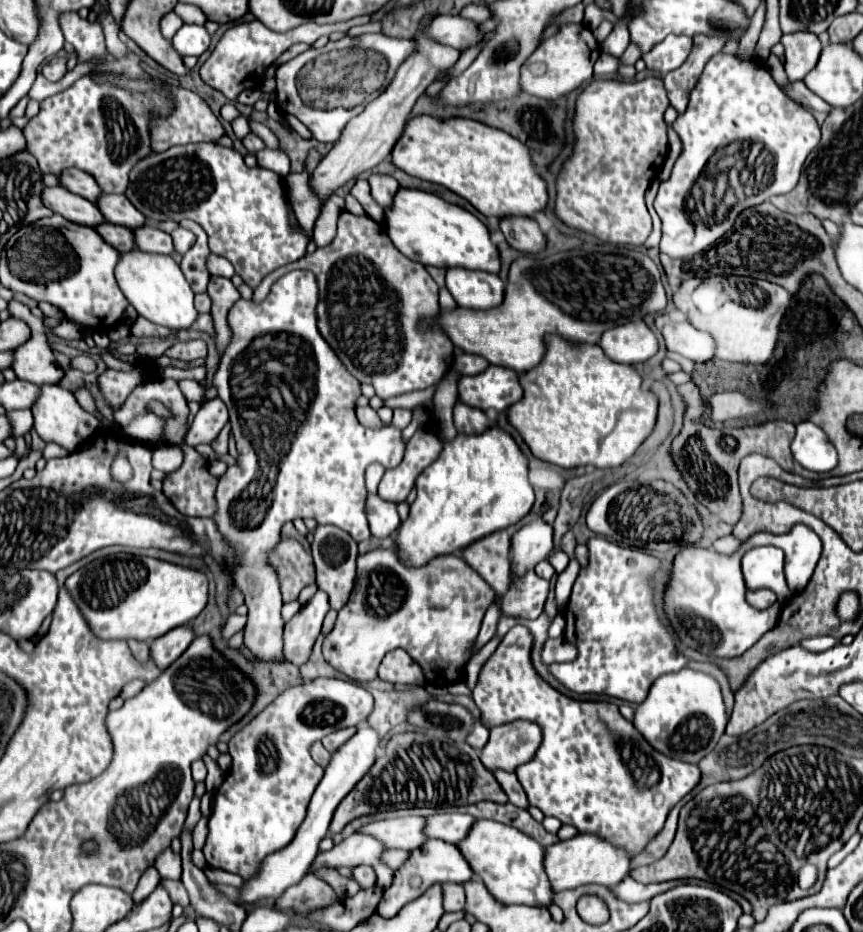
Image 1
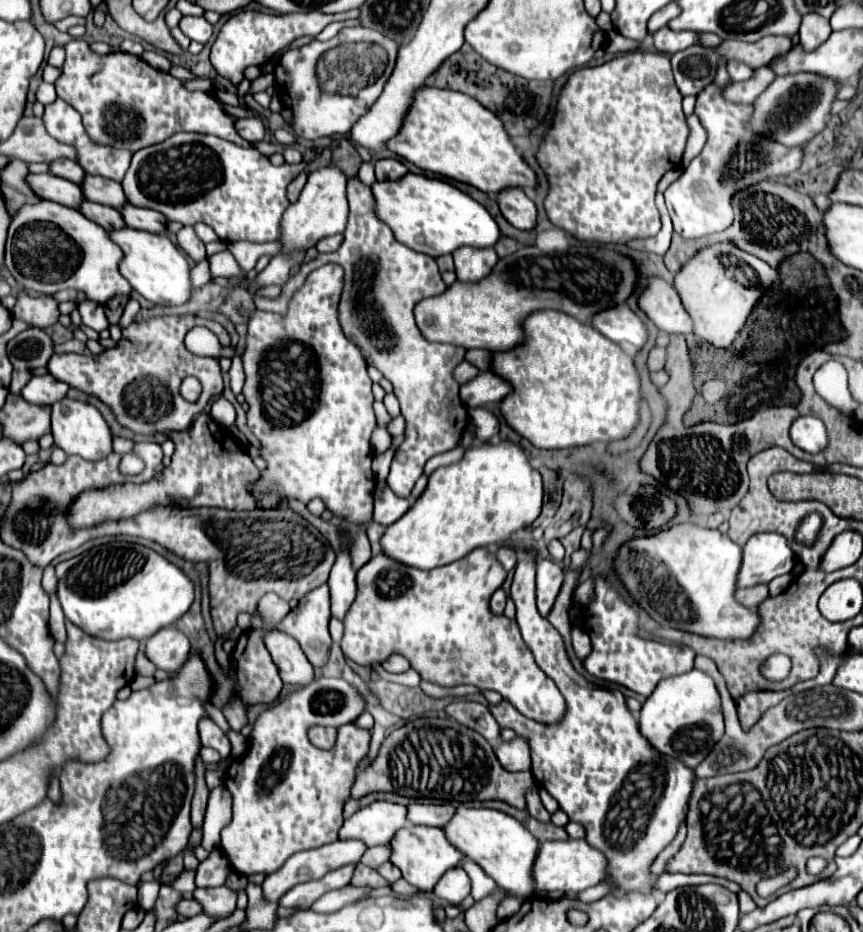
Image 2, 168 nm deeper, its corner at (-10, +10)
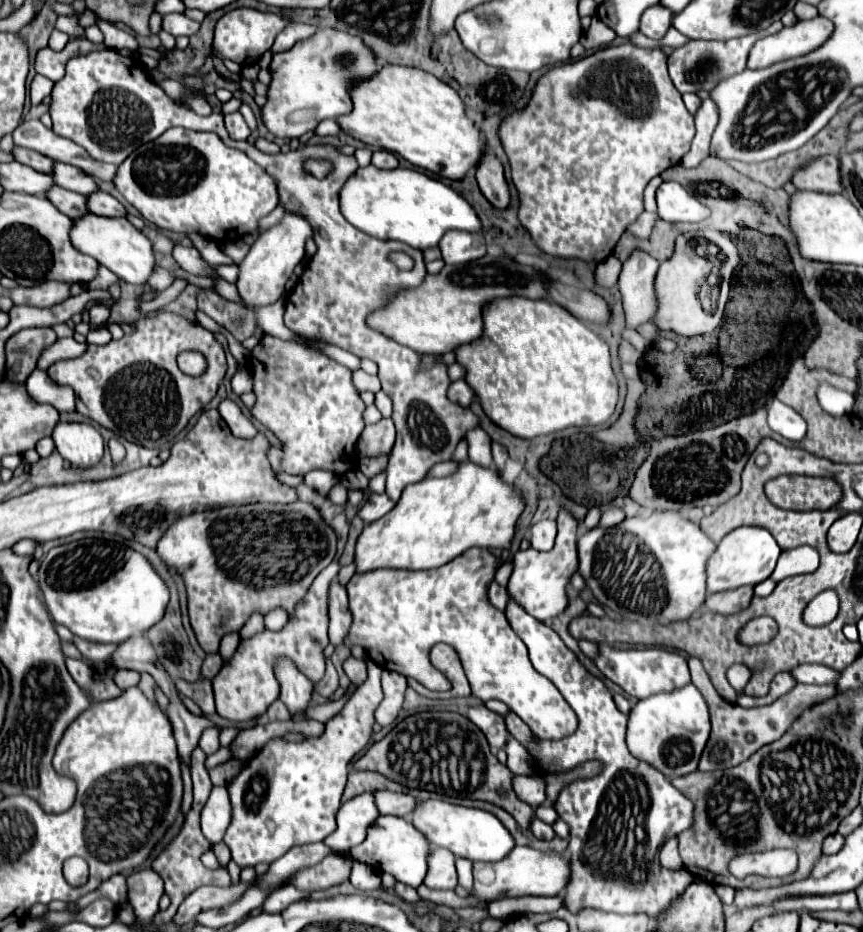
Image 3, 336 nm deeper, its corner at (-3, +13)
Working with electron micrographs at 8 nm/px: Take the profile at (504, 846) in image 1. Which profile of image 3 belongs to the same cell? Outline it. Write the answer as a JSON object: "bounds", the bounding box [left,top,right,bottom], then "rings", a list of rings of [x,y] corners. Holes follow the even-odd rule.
{"bounds":[411,798,515,862],"rings":[[[435,798],[419,802],[411,812],[411,824],[429,840],[431,846],[447,848],[455,856],[467,858],[471,862],[497,862],[515,848],[513,836],[505,830],[505,826],[501,826],[501,822],[493,814],[485,810],[455,806],[444,799]]]}

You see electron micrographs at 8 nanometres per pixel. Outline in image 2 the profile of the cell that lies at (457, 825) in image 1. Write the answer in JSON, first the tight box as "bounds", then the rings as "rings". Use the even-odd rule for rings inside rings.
{"bounds":[408,805,456,827],"rings":[[[408,805],[408,819],[414,825],[428,825],[428,827],[444,827],[454,817],[456,807],[452,805]]]}

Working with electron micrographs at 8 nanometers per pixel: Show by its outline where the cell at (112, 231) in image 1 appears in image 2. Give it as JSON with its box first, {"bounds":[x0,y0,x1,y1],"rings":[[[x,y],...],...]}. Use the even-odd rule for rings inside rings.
{"bounds":[80,201,126,231],"rings":[[[84,201],[84,205],[80,205],[80,211],[84,215],[88,215],[92,221],[96,221],[98,225],[104,225],[104,229],[108,229],[108,231],[116,231],[116,229],[126,227],[122,213],[118,209],[114,209],[114,207]]]}

